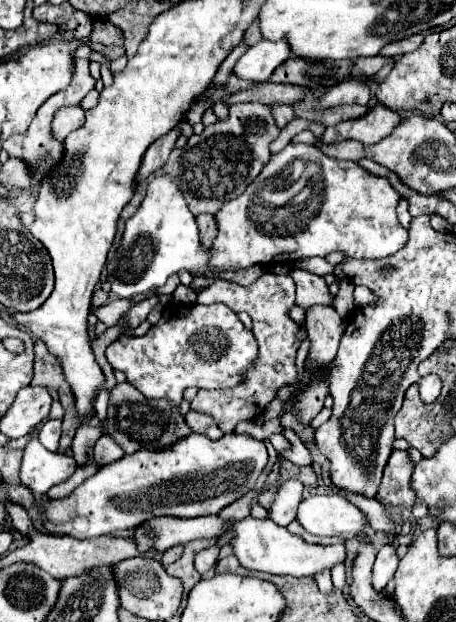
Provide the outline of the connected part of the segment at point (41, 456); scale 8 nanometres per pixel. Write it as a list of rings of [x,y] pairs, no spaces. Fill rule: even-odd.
[[[34,436],[32,442],[24,448],[20,476],[22,484],[26,484],[34,494],[44,496],[52,486],[68,480],[76,468],[78,466],[72,456],[48,452]]]

